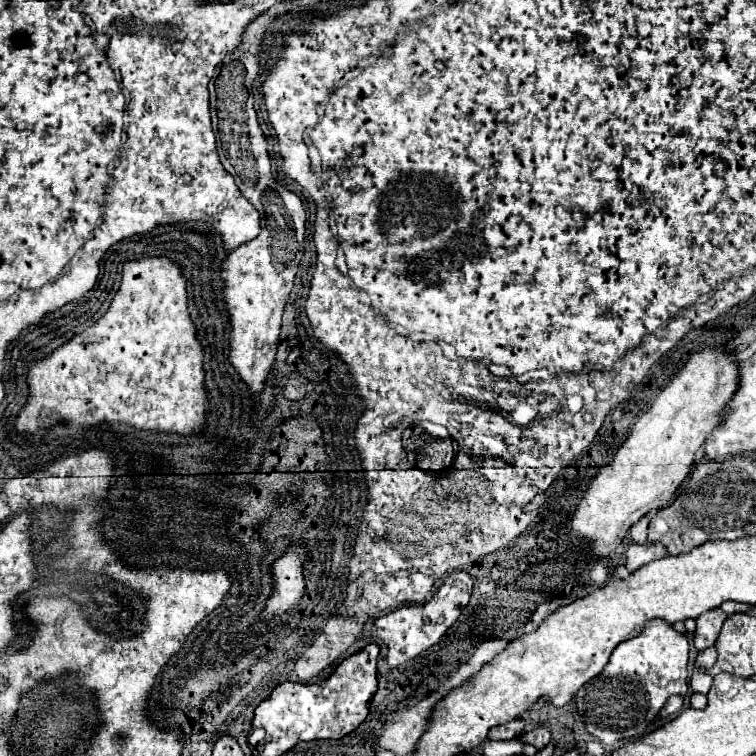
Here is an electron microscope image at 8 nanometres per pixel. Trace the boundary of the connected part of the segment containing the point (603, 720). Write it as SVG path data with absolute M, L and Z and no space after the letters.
M649 620L641 634L621 642L607 668L587 682L575 696L577 710L587 724L587 732L613 746L621 738L643 736L647 726L673 694L685 694L689 688L689 642L665 620Z

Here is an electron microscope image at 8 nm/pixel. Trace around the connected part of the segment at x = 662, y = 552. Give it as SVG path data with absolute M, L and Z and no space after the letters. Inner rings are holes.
M645 542L645 544L631 544L627 548L627 570L629 572L635 572L637 568L653 562L653 560L659 560L659 558L665 558L667 556L667 548L659 542Z

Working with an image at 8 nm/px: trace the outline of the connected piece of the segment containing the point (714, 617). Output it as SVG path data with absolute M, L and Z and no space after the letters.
M721 608L709 610L697 618L697 630L695 630L695 640L693 640L697 650L705 650L705 648L713 646L725 618L727 618L727 614Z

